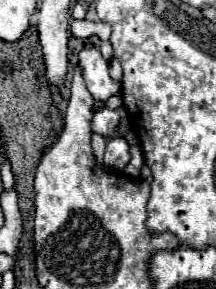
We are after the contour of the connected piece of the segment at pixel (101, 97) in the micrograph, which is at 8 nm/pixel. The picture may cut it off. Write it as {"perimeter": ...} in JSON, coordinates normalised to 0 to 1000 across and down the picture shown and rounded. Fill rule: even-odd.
{"perimeter":[[[454,159],[380,166],[370,228],[380,228],[380,249],[389,249],[398,304],[417,311],[426,339],[435,339],[426,388],[454,388],[454,381],[491,374],[491,346],[509,332],[556,325],[565,298],[500,263],[500,215],[472,201]]]}

